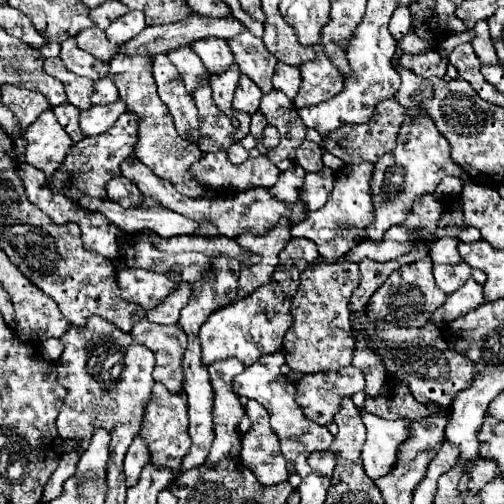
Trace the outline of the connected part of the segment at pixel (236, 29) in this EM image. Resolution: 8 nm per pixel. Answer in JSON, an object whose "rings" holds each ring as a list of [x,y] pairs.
{"rings":[[[191,15],[179,23],[169,23],[169,25],[157,25],[157,27],[147,27],[143,29],[135,39],[123,43],[123,47],[119,47],[121,55],[131,55],[131,51],[147,51],[147,55],[159,55],[159,53],[167,53],[173,51],[175,47],[185,47],[195,43],[195,39],[207,39],[207,37],[219,37],[219,39],[233,39],[235,35],[239,35],[241,31],[245,31],[245,25],[233,17],[225,17],[225,19],[205,19],[205,17],[197,17]]]}

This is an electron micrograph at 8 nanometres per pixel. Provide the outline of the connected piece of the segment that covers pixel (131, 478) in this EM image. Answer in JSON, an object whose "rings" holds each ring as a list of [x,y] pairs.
{"rings":[[[137,435],[125,455],[125,463],[123,463],[123,473],[127,479],[127,487],[133,487],[141,475],[143,463],[149,461],[149,451],[145,447],[145,441]]]}

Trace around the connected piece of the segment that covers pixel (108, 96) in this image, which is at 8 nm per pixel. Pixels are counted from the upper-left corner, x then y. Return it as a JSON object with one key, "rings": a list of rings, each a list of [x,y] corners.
{"rings":[[[109,77],[95,81],[93,87],[95,87],[95,91],[91,95],[93,105],[109,105],[119,97],[119,93],[115,91],[115,85],[113,85],[113,81]]]}

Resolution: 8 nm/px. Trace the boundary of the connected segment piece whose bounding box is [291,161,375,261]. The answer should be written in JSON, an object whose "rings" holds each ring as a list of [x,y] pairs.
{"rings":[[[359,163],[359,165],[345,165],[341,171],[337,171],[335,189],[329,197],[329,201],[307,215],[303,223],[297,223],[291,227],[293,237],[305,237],[313,241],[319,249],[319,255],[327,261],[335,261],[349,253],[355,245],[367,239],[365,229],[371,225],[371,219],[375,219],[375,209],[371,203],[371,175],[373,175],[373,163]]]}

